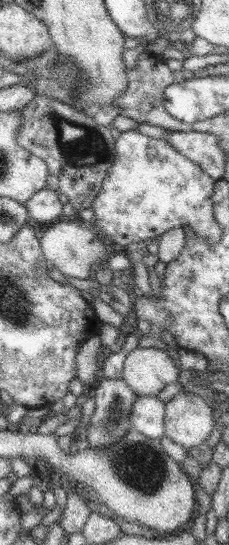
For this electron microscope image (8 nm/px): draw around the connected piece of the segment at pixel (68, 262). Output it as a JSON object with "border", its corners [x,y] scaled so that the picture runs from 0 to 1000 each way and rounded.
{"border":[[[284,400],[253,402],[210,417],[170,439],[170,453],[188,473],[188,490],[210,508],[210,494],[245,494],[271,506],[323,512],[393,514],[393,494],[463,477],[515,457],[463,444],[437,428],[384,424]]]}

